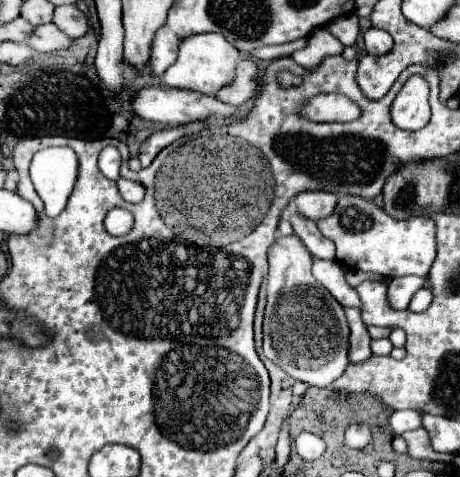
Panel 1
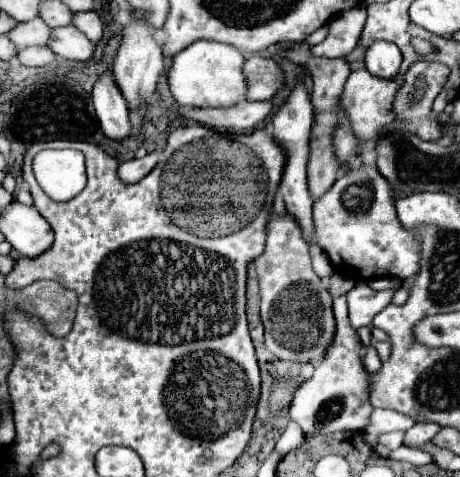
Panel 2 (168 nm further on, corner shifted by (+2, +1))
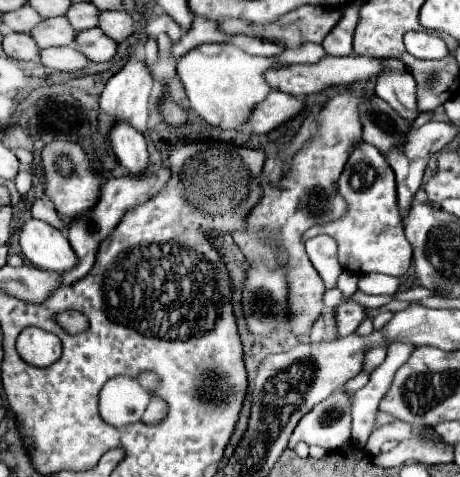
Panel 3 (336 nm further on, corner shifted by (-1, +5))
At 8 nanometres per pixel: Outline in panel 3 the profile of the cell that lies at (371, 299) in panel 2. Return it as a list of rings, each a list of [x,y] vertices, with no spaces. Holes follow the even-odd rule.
[[[349,300],[345,304],[339,304],[337,308],[337,320],[339,320],[339,336],[349,336],[357,330],[357,326],[369,318],[367,308],[355,300]]]

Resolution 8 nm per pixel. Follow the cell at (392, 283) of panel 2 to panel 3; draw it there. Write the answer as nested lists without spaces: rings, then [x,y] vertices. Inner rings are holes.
[[[363,274],[359,278],[359,290],[365,294],[395,294],[401,288],[401,278],[387,274]]]

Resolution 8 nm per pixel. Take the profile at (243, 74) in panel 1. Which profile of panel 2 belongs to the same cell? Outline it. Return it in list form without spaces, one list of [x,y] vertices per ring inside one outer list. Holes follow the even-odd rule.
[[[248,58],[244,74],[248,82],[246,100],[272,100],[284,86],[284,72],[274,58]]]

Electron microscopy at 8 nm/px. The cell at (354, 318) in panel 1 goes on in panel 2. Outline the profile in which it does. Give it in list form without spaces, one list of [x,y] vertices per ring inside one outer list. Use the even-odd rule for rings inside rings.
[[[346,296],[334,298],[332,304],[336,334],[326,350],[326,356],[314,370],[314,376],[298,388],[294,402],[290,406],[290,420],[294,420],[306,436],[328,436],[340,430],[362,430],[368,424],[372,404],[366,396],[368,374],[362,366],[362,344],[356,330],[348,322]]]

